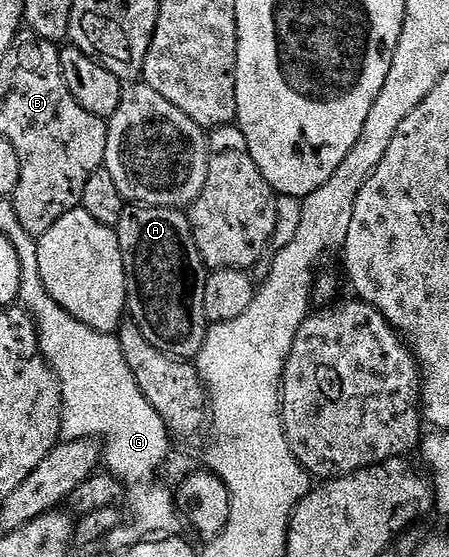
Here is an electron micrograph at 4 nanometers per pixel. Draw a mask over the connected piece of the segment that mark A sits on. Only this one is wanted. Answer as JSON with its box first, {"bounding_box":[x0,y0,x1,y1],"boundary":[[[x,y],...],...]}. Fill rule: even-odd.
{"bounding_box":[115,204,207,359],"boundary":[[[129,204],[121,213],[115,229],[125,261],[125,275],[129,289],[127,310],[132,321],[145,334],[147,341],[162,353],[172,354],[174,358],[196,359],[197,353],[205,343],[207,329],[207,319],[203,308],[207,267],[195,244],[188,213],[171,206]]]}

